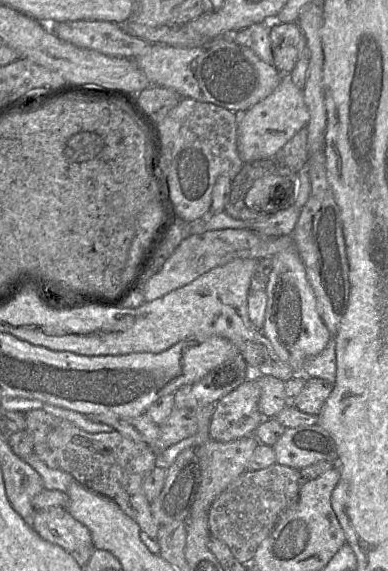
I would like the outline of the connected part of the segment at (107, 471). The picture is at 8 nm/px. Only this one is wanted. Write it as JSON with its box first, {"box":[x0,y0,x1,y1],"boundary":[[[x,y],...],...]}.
{"box":[24,409,161,539],"boundary":[[[42,409],[24,414],[25,428],[33,440],[33,453],[48,467],[70,474],[87,489],[114,501],[152,539],[161,527],[145,496],[145,478],[157,466],[157,455],[143,442],[125,437],[118,431],[89,433],[65,419]]]}

